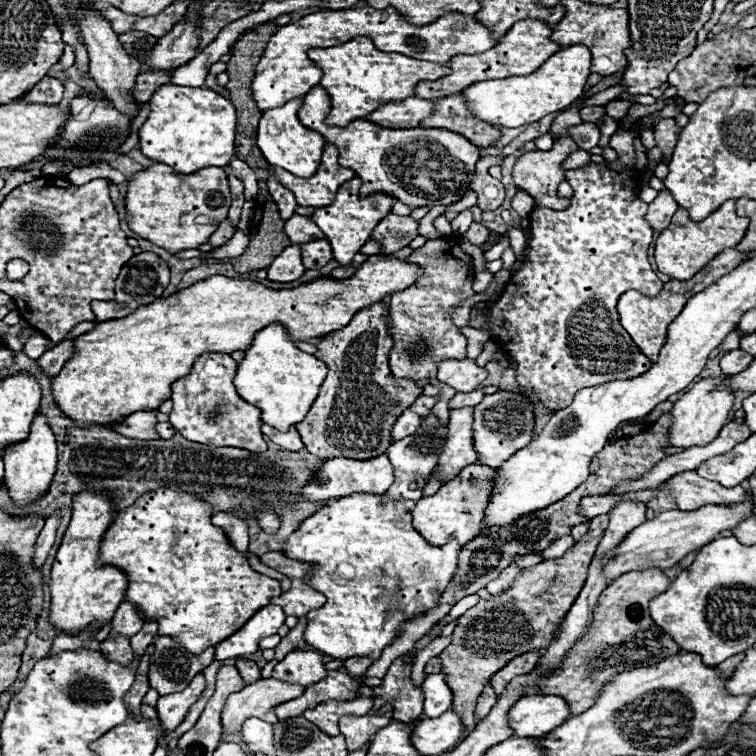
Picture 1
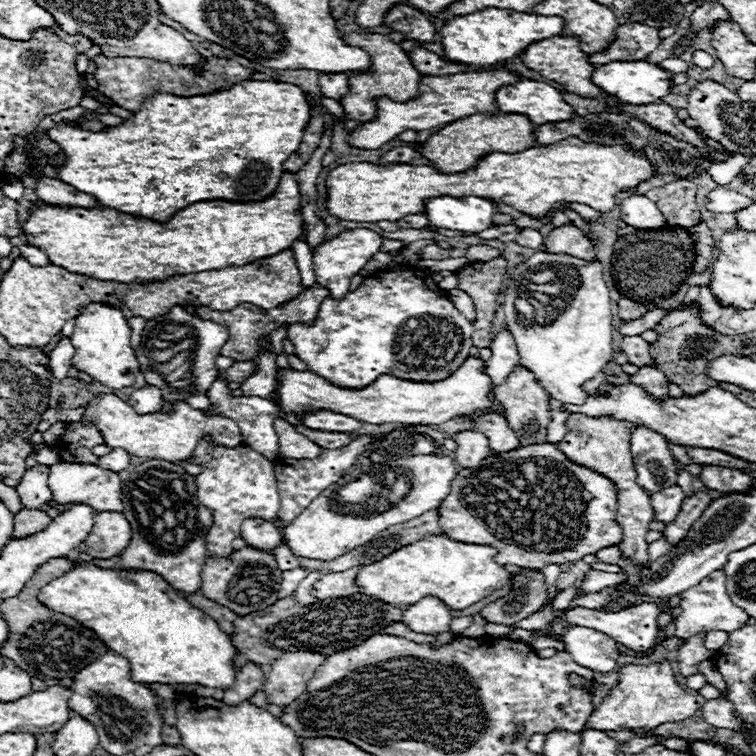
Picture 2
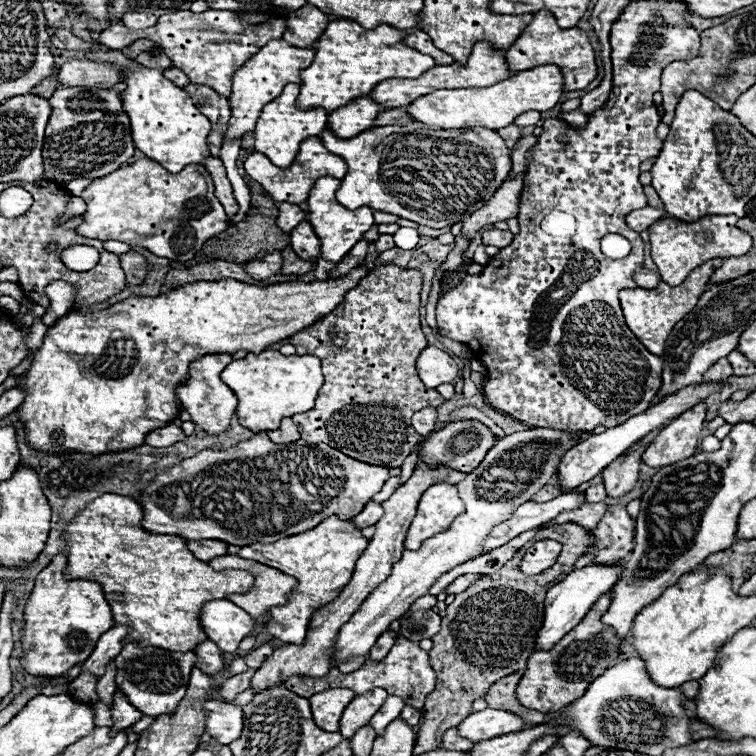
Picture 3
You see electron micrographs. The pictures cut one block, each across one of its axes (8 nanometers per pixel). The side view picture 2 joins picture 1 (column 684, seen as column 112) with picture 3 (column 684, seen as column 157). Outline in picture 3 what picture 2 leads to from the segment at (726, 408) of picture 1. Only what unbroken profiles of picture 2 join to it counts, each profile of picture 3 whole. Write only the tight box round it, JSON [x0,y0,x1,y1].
[642,402,706,468]

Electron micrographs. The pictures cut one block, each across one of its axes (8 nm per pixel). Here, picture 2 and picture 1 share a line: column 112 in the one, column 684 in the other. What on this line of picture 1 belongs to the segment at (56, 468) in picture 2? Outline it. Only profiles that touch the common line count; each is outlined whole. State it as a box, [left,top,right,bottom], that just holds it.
[662,470,746,510]

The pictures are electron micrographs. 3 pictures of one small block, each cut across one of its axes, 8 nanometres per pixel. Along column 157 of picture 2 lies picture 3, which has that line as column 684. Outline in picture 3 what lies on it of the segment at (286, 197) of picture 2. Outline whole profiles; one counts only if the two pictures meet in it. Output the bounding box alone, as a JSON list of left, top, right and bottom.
[650,216,752,284]

